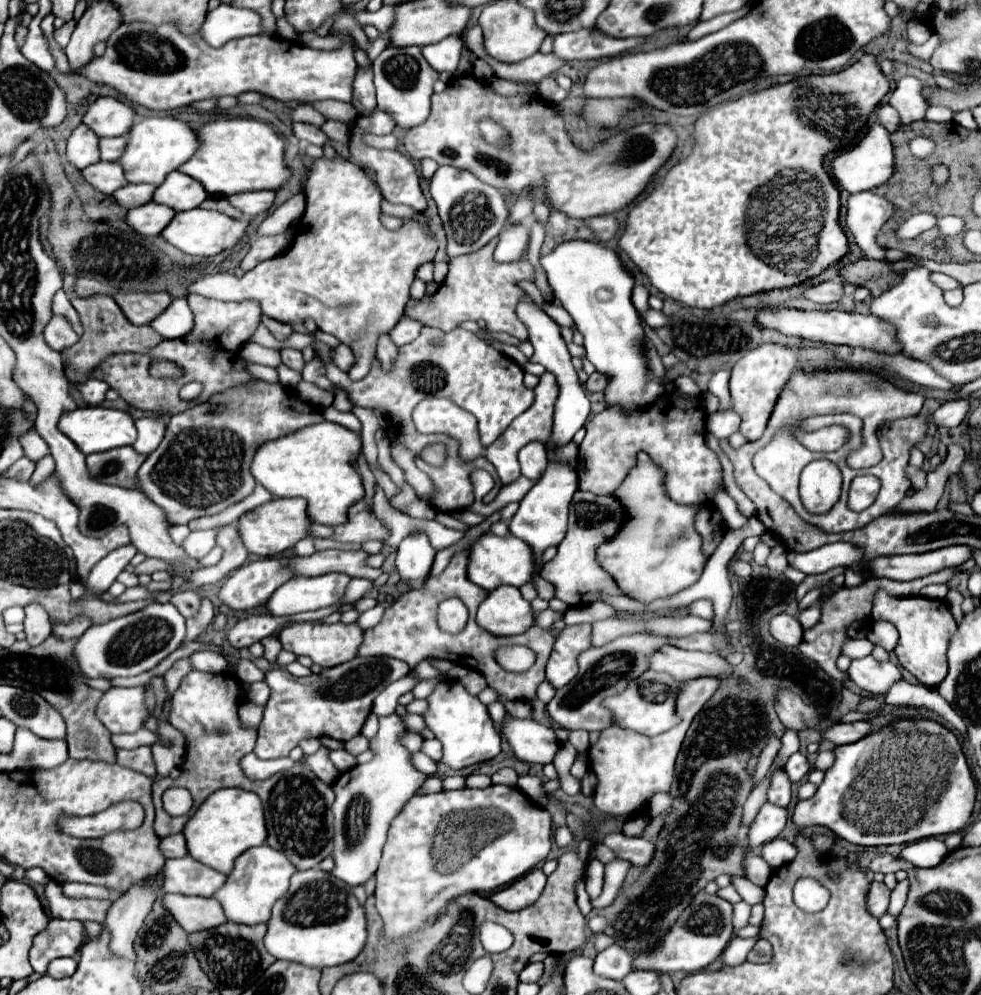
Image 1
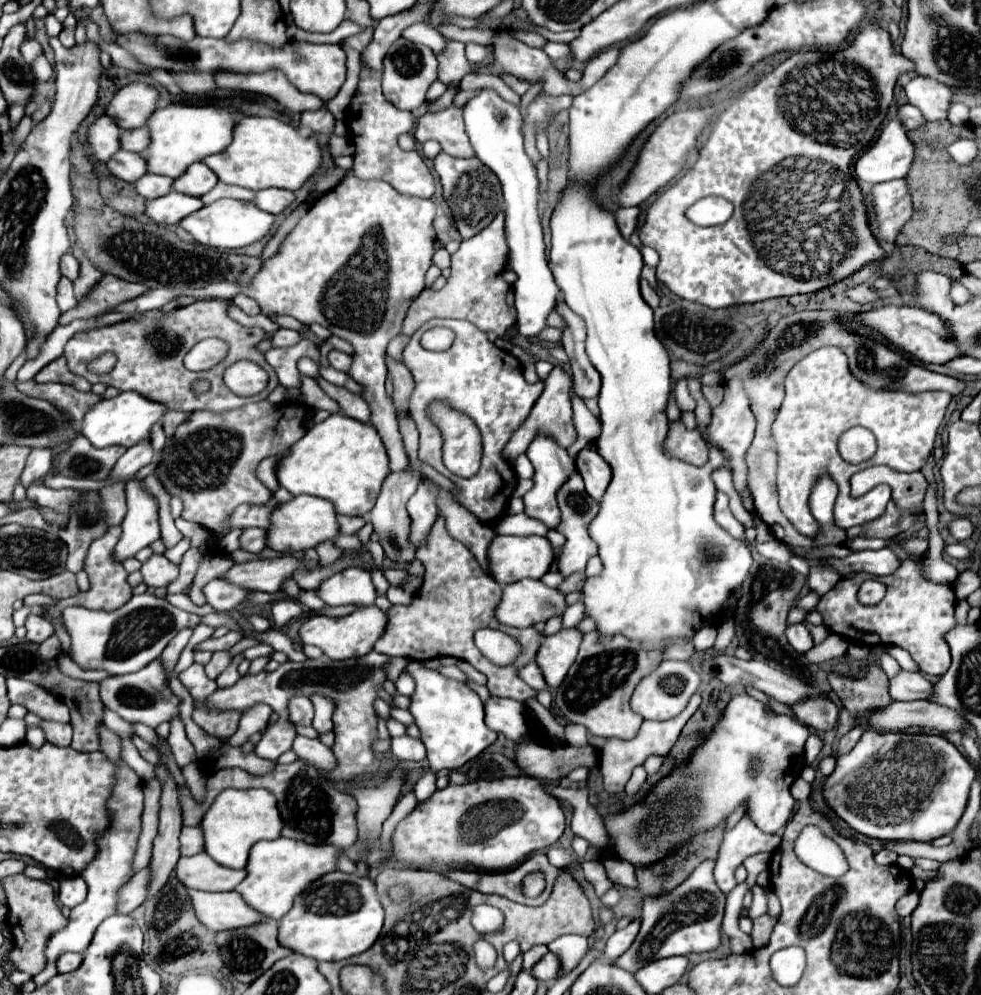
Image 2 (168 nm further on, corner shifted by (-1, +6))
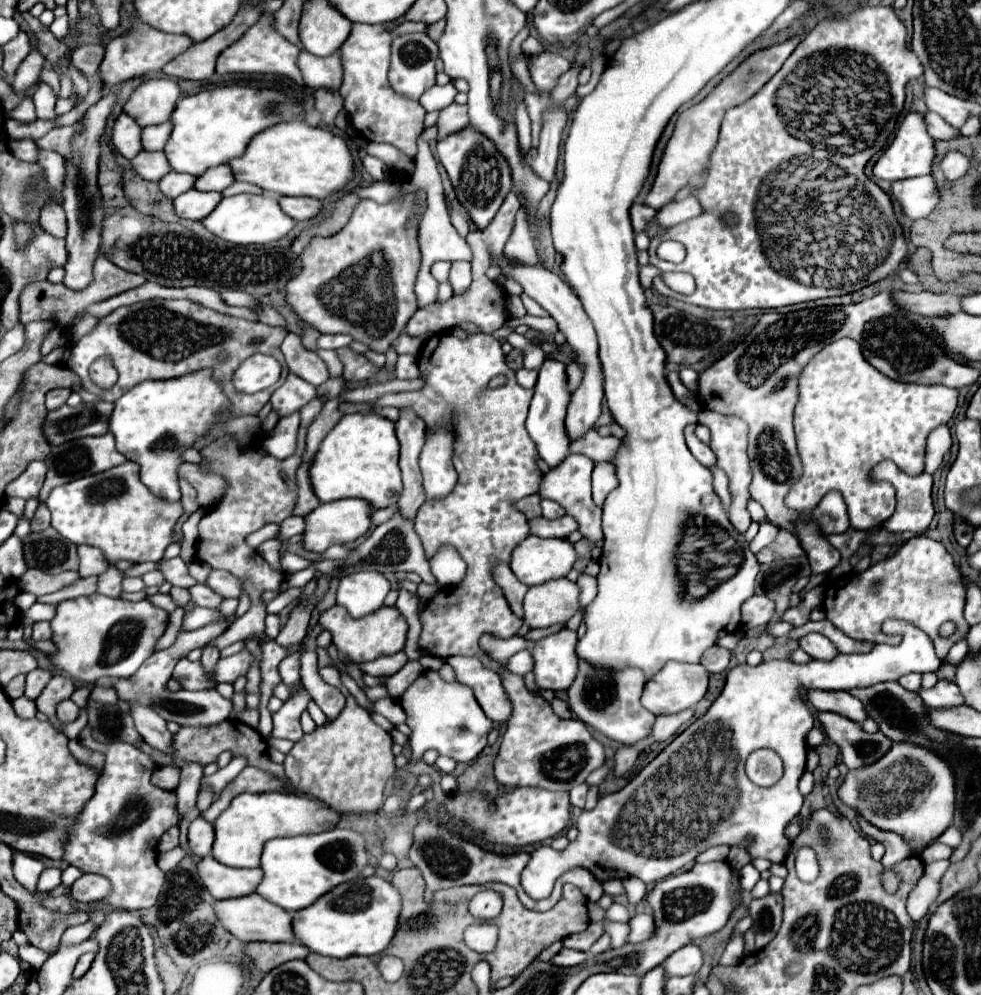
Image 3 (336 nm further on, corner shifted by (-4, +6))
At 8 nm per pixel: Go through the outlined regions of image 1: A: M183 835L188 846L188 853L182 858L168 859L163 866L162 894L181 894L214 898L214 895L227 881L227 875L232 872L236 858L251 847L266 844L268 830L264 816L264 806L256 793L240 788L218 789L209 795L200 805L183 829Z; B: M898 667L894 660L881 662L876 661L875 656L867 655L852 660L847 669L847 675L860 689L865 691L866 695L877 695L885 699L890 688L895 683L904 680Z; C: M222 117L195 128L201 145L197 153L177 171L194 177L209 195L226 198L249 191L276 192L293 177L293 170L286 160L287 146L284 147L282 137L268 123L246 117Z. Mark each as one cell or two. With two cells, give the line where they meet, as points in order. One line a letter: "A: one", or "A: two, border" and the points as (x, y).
A: two, border (189, 854), (198, 861), (226, 875)
B: one
C: one

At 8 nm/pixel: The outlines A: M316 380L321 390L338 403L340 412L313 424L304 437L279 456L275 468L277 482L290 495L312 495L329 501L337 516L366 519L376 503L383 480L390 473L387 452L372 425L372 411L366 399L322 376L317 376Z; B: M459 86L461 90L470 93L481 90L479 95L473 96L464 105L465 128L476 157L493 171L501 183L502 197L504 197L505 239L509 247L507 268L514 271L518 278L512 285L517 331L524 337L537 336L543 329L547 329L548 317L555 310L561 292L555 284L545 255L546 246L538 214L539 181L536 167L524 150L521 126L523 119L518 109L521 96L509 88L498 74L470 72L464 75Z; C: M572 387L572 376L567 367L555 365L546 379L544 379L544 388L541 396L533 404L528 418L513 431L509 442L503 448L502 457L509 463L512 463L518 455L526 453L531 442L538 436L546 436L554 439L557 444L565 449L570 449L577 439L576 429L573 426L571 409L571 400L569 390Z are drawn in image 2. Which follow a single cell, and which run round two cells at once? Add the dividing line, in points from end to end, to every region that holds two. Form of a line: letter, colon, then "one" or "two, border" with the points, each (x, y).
A: two, border (339, 412), (355, 418), (371, 424)
B: two, border (481, 90), (483, 88), (493, 89), (504, 100), (517, 106)
C: one

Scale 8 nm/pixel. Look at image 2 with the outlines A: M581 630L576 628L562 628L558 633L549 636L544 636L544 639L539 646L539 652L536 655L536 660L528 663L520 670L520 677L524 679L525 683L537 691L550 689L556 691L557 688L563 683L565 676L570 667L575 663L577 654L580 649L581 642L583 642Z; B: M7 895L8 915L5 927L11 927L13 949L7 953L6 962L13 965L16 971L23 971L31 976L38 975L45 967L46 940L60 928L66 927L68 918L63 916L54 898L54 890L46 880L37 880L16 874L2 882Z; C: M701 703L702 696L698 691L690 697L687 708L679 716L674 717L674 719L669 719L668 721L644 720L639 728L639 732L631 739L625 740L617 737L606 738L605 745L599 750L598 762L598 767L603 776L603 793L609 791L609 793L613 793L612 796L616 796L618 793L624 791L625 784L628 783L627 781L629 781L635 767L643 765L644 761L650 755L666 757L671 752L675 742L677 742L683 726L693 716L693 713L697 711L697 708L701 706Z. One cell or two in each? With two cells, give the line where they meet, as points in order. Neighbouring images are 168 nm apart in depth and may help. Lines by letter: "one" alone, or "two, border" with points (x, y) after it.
A: two, border (535, 660), (542, 674), (548, 687)
B: one
C: one

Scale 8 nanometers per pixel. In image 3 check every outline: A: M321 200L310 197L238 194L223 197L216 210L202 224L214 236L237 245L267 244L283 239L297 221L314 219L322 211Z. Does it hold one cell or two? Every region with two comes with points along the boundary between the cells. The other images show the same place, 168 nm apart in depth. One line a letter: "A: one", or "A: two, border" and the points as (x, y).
A: two, border (278, 196), (280, 206), (296, 222)

